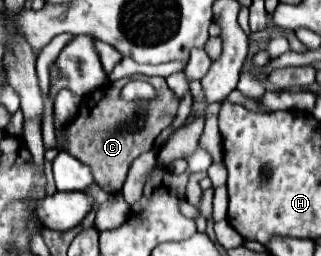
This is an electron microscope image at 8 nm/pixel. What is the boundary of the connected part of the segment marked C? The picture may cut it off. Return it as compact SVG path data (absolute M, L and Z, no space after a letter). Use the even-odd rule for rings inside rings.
M133 76L133 78L121 78L109 82L103 88L89 94L81 102L77 118L63 130L63 142L55 140L53 144L55 150L65 150L71 156L79 158L83 164L87 164L95 176L95 182L109 194L121 190L133 160L153 148L155 138L161 134L161 130L171 126L179 108L179 96L169 90L165 78L145 78L145 76ZM133 78L143 78L151 82L157 90L157 100L143 106L125 104L119 98L119 92ZM141 118L143 118L143 128L141 128Z

